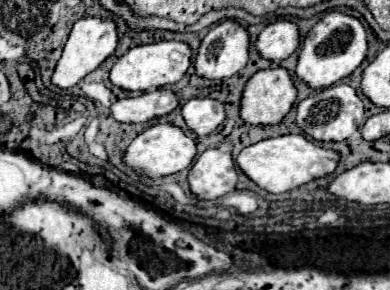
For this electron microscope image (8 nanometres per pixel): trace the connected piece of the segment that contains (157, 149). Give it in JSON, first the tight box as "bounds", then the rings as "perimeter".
{"bounds":[124,121,198,177],"perimeter":[[[166,121],[166,123],[152,125],[144,133],[140,133],[126,149],[124,161],[132,169],[142,171],[146,177],[164,177],[164,175],[172,175],[182,169],[188,169],[192,165],[196,153],[198,153],[196,141],[190,139],[182,127]]]}

